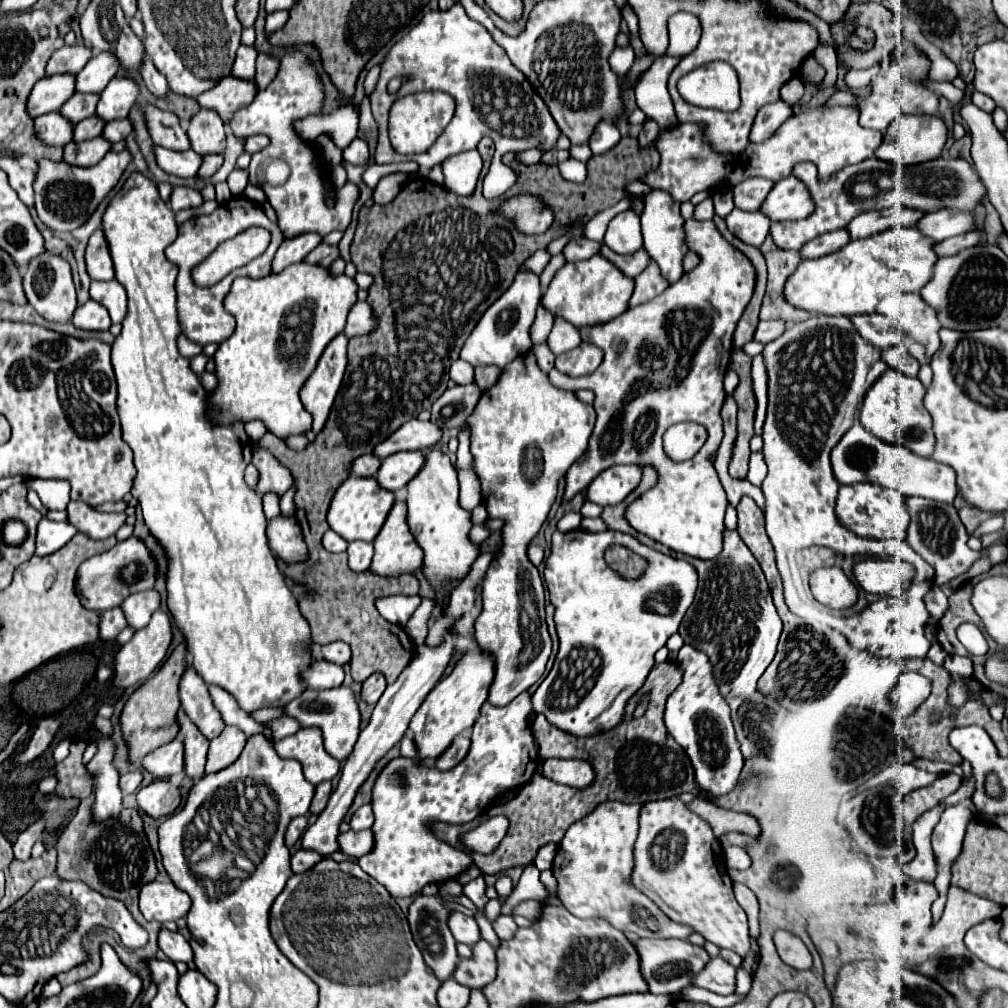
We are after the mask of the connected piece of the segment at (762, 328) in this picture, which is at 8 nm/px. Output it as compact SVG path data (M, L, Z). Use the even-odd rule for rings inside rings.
M768 320L760 322L758 328L756 328L756 334L754 334L754 340L762 342L762 344L768 344L770 340L784 334L786 328L788 328L788 322L768 322Z

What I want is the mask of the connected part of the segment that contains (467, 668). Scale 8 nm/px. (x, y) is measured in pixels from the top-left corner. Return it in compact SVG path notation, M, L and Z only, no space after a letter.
M450 638L450 642L456 646L456 650L462 654L458 664L454 666L452 674L448 674L434 690L426 696L420 710L410 720L410 732L414 734L412 740L418 750L418 760L436 760L450 744L452 740L466 728L472 728L480 706L488 698L488 688L494 680L494 660L488 658L488 654L480 654L474 638Z

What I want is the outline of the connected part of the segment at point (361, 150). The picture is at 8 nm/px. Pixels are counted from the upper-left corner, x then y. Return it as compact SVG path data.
M354 138L350 146L344 150L344 160L350 164L366 164L368 162L368 144L364 138Z

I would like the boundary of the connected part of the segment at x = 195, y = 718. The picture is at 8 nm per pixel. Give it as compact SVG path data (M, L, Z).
M188 666L186 674L182 676L180 702L182 702L182 710L186 712L186 716L198 726L198 730L208 740L220 736L222 730L226 728L220 712L212 704L212 698L210 698L210 692L208 692L204 680L198 678L198 674L192 670L192 666Z

